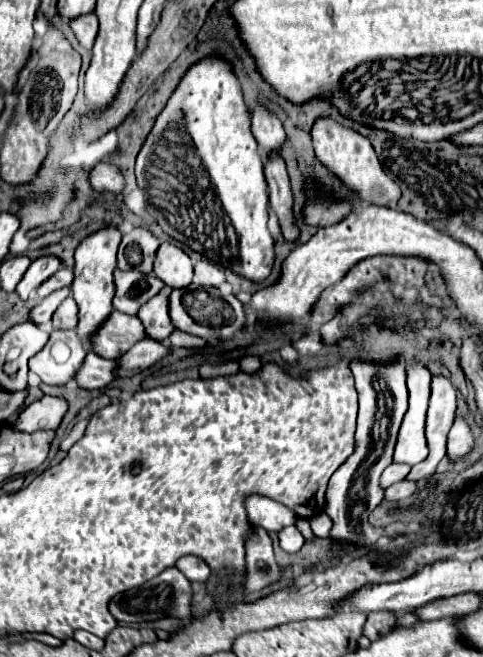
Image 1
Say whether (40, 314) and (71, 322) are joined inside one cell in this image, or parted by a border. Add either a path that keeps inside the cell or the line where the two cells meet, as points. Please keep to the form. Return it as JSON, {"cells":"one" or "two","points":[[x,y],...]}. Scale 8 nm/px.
{"cells":"two","points":[[55,330],[53,327],[53,315],[55,314],[55,311],[59,308],[59,305],[70,294]]}

